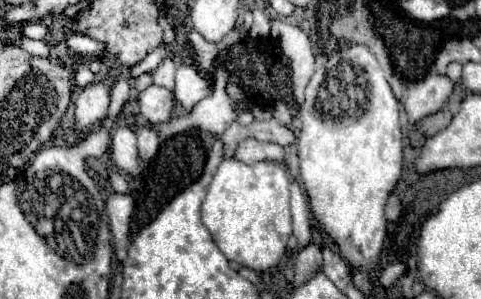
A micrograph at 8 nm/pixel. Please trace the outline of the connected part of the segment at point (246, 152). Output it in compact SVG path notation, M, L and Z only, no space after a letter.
M255 138L243 140L241 146L237 148L235 154L237 160L243 160L245 164L255 164L255 162L283 162L285 158L285 148L275 144L275 142L261 142Z

